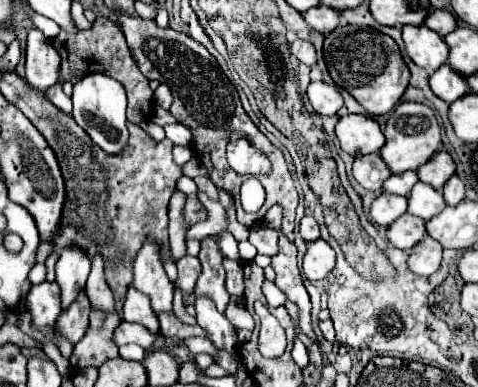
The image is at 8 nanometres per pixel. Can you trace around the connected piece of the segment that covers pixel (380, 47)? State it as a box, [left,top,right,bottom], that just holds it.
[324,24,410,116]

